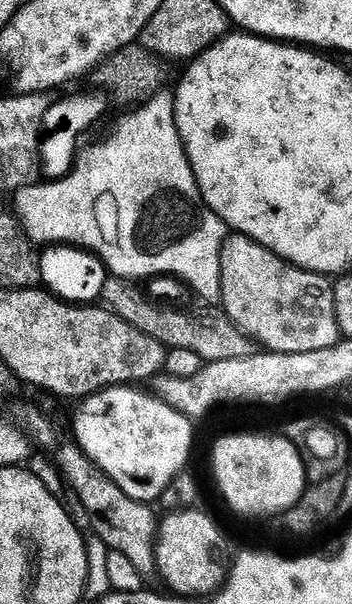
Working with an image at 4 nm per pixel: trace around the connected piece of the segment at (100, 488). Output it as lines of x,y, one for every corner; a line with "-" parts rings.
75,443
64,445
54,456
54,464
59,470
65,486
82,499
83,506
90,511
93,519
92,531
109,550
122,552
145,575
156,573
156,530
158,517
152,514
153,506
143,501
130,499
118,483
107,477

